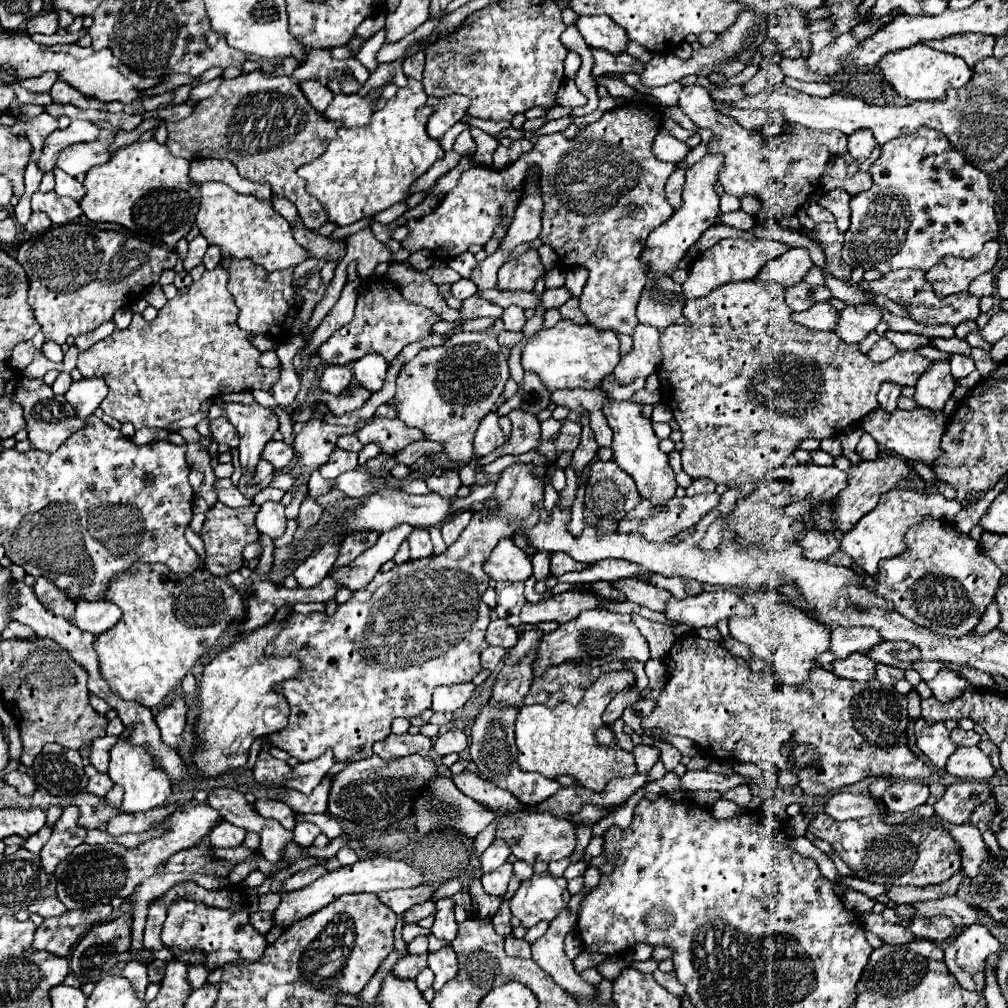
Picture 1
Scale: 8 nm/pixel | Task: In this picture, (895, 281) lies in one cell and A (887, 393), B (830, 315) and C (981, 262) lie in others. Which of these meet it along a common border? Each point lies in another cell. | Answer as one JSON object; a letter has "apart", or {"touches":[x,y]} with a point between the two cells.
{"A":"apart","B":"apart","C":{"touches":[934,290]}}

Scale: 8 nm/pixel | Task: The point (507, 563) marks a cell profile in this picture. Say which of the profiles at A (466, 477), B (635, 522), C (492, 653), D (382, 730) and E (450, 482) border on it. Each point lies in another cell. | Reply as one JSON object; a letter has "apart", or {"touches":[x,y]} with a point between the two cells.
{"A":"apart","B":"apart","C":"apart","D":{"touches":[490,555]},"E":"apart"}

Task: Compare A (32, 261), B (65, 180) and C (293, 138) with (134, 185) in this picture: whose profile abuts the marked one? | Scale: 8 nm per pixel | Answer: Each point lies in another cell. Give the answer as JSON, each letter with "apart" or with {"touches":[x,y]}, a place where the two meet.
{"A":{"touches":[155,243]},"B":{"touches":[84,192]},"C":{"touches":[175,155]}}

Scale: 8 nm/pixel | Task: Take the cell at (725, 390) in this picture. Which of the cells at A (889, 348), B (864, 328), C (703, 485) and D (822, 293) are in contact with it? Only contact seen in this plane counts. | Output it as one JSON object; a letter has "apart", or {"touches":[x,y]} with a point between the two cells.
{"A":{"touches":[879,361]},"B":{"touches":[842,339]},"C":{"touches":[708,479]},"D":{"touches":[786,302]}}

